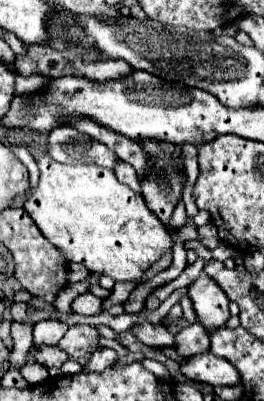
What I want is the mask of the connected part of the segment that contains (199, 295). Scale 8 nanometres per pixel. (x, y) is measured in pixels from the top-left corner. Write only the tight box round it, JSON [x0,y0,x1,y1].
[188,272,230,330]

